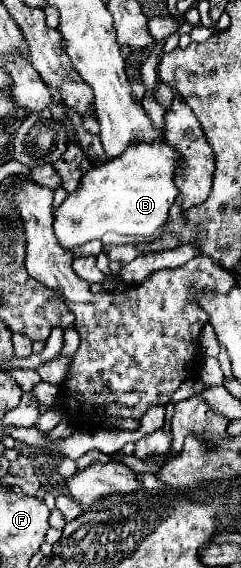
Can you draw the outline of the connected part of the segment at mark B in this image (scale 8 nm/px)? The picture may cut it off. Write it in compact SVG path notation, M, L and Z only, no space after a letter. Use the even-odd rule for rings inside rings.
M164 140L130 146L118 158L104 162L100 166L94 166L82 178L80 188L76 192L72 192L54 214L54 232L56 232L58 242L70 250L74 246L82 246L84 242L100 240L106 232L152 238L154 232L168 220L168 210L172 208L172 204L178 198L178 188L174 184L174 178L176 178L176 170L180 166L182 166L180 152L172 146L168 146Z

